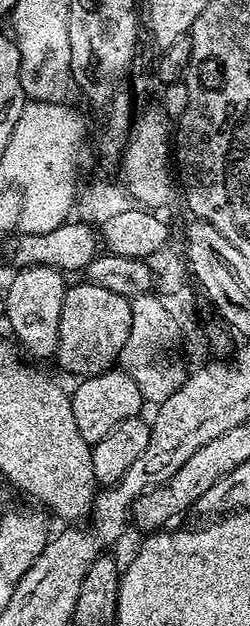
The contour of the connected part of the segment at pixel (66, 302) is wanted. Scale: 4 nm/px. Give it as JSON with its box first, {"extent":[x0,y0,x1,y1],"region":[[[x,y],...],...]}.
{"extent":[55,283,131,378],"region":[[[70,283],[65,289],[55,357],[56,363],[61,363],[62,370],[76,378],[108,372],[120,361],[123,342],[127,342],[127,334],[131,334],[130,297],[103,290],[103,286],[80,283]]]}

